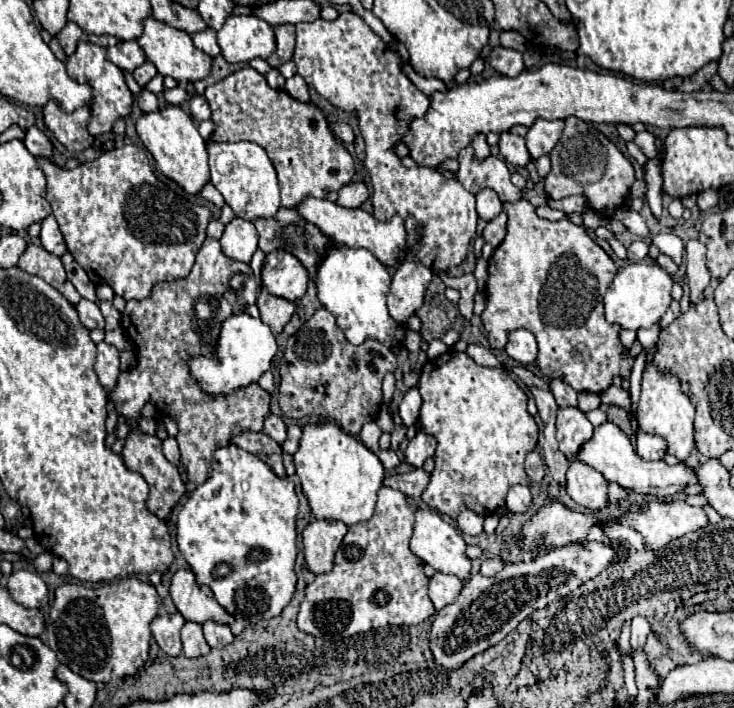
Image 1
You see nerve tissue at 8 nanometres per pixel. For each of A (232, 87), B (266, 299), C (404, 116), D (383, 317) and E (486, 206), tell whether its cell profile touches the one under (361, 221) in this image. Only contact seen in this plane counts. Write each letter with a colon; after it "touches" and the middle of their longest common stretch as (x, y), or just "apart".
A: touches (312, 197)
B: apart
C: touches (389, 219)
D: touches (359, 247)
E: apart

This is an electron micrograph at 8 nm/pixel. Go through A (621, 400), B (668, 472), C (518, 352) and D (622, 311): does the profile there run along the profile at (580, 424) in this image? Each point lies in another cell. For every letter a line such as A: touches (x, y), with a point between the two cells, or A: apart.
A: apart
B: touches (583, 443)
C: apart
D: apart

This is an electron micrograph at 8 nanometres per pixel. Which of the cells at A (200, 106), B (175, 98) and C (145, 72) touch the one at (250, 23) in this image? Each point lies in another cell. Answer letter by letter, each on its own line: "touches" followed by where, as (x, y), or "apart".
A: apart
B: apart
C: apart

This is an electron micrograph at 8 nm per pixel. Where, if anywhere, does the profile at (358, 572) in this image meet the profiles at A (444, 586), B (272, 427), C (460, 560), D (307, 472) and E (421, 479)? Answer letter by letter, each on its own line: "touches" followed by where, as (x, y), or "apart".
A: touches (429, 596)
B: apart
C: touches (410, 538)
D: touches (372, 512)
E: touches (396, 489)

